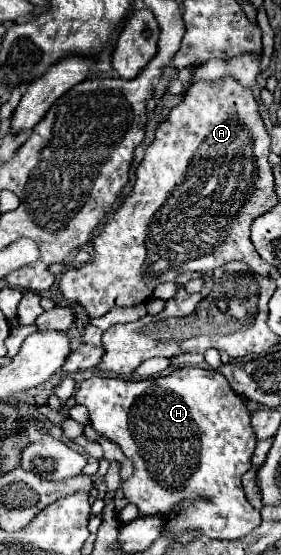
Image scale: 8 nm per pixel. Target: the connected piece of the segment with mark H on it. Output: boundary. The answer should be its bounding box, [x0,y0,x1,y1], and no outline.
[74,367,260,539]

